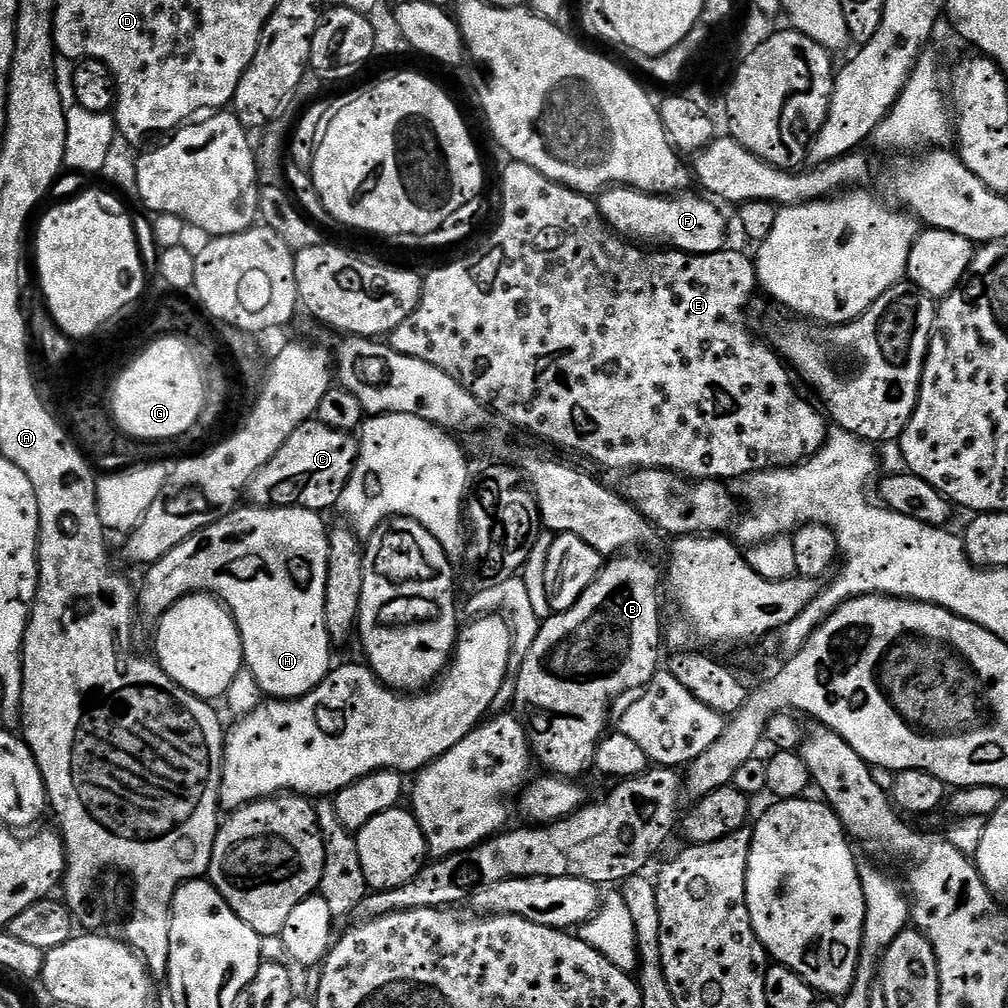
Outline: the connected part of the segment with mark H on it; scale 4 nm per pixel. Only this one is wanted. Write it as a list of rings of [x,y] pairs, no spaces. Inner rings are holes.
[[[237,507],[228,515],[223,516],[222,519],[215,520],[210,526],[203,528],[201,532],[196,532],[190,538],[186,538],[186,542],[174,546],[174,550],[170,550],[170,554],[166,554],[162,558],[158,558],[158,562],[147,565],[145,572],[148,573],[144,576],[144,585],[139,585],[138,588],[138,608],[143,615],[145,612],[152,619],[152,622],[156,622],[182,598],[192,595],[193,592],[206,592],[219,598],[236,620],[236,628],[240,632],[240,641],[244,647],[244,662],[247,671],[254,674],[261,693],[274,700],[297,700],[298,697],[310,694],[310,690],[318,687],[334,667],[334,661],[332,661],[334,645],[326,630],[326,574],[328,573],[328,534],[330,528],[329,525],[324,525],[325,517],[321,513],[311,512],[305,508],[244,507]]]

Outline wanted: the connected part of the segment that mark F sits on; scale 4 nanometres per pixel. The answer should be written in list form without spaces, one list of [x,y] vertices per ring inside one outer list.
[[[617,186],[599,193],[598,203],[600,215],[621,238],[643,242],[648,246],[663,246],[677,252],[691,252],[697,256],[721,251],[725,247],[724,239],[728,236],[728,224],[723,214],[711,204],[711,199],[692,195],[653,194],[639,192],[637,188]]]

